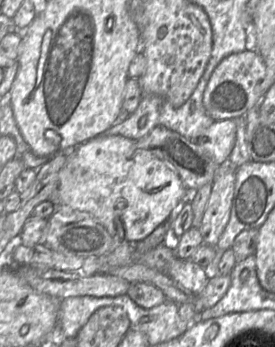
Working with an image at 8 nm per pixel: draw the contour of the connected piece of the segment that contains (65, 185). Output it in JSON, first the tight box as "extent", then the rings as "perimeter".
{"extent":[54,135,188,244],"perimeter":[[[120,135],[97,136],[70,150],[66,156],[66,162],[59,171],[54,205],[65,205],[90,214],[111,236],[118,236],[131,244],[143,240],[167,221],[174,207],[188,197],[178,174],[151,152],[139,148],[132,139]]]}

